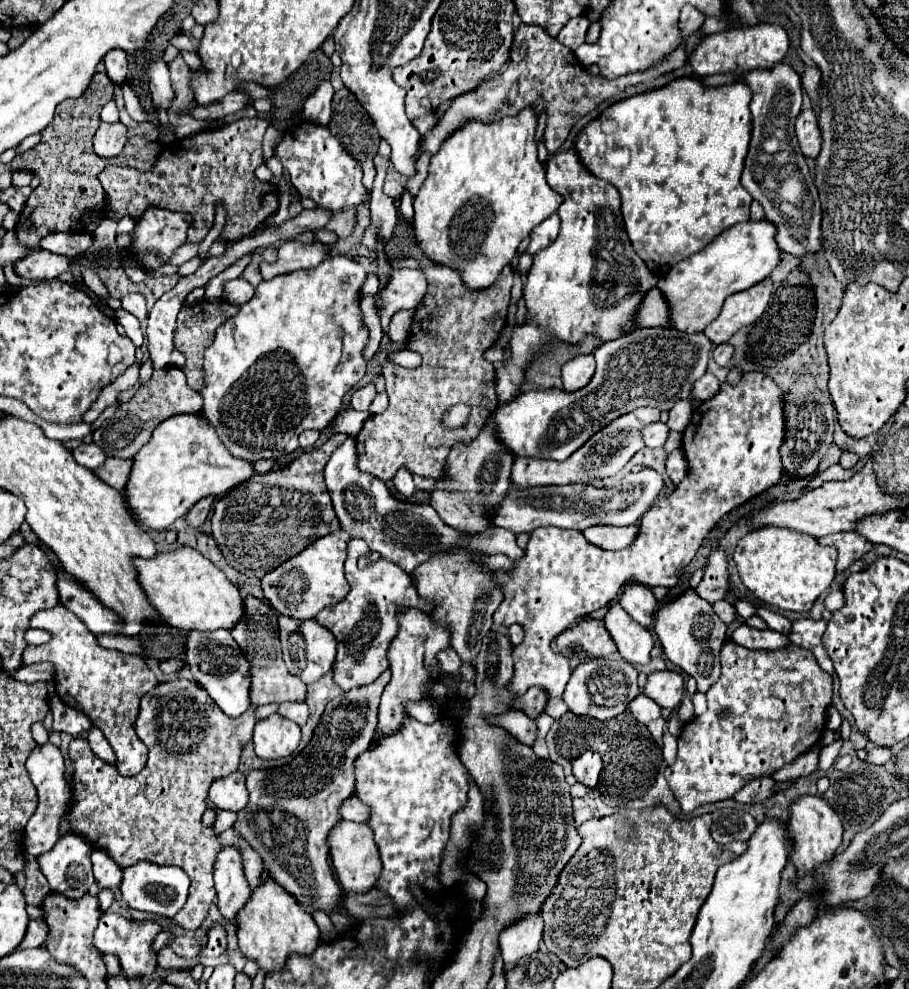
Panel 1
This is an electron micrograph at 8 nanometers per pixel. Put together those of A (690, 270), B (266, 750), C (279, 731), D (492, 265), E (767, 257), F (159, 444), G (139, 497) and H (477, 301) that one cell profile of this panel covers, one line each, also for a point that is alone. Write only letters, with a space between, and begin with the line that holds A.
A E
B C
D
F G
H

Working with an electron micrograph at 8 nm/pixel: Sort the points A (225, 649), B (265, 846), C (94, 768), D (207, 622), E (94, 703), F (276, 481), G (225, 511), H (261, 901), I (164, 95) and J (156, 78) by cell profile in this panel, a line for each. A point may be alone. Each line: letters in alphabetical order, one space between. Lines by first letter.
A
B
C
D
E
F G
H
I J

